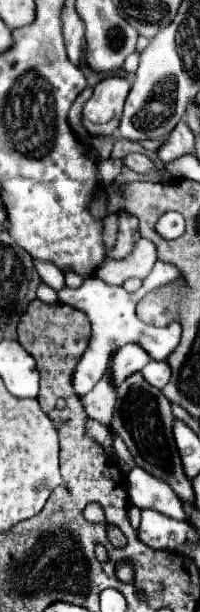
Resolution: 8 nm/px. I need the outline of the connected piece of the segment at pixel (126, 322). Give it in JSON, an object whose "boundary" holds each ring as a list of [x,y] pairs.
{"boundary":[[[157,261],[151,269],[151,273],[147,275],[147,279],[143,281],[143,287],[135,293],[127,293],[123,287],[115,287],[115,285],[107,285],[105,281],[93,277],[87,279],[83,287],[79,289],[71,289],[71,287],[63,287],[61,291],[57,291],[57,297],[61,303],[67,303],[79,311],[83,311],[89,317],[91,323],[91,337],[89,337],[89,345],[81,357],[81,361],[77,363],[75,371],[73,371],[73,389],[77,395],[85,395],[87,391],[91,391],[95,387],[95,383],[103,377],[111,357],[115,355],[115,351],[119,351],[123,345],[127,343],[137,343],[139,347],[143,347],[151,359],[155,361],[165,361],[169,357],[169,353],[177,347],[179,339],[181,339],[181,323],[173,321],[165,327],[155,327],[149,323],[143,323],[137,313],[135,307],[137,303],[145,297],[145,293],[167,285],[171,281],[179,279],[179,269],[173,267],[171,263],[163,263]]]}

